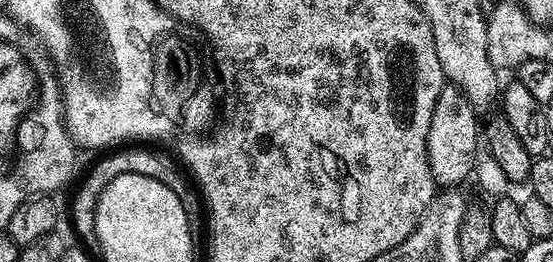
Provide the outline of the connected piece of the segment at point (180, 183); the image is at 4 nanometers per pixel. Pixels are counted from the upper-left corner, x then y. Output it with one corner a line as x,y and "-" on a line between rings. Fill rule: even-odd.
130,145
125,149
114,149
109,153
103,154
101,156
103,159
83,177
82,184
75,189
74,200
70,203
70,223
74,226
75,233
83,239
83,241
81,240
83,244
97,244
98,238
94,232
94,207
98,204
98,198
102,190
105,189
113,179
120,177
124,173
140,173
141,175
147,175
156,181
160,181
160,185
168,185
168,189
172,189
172,193
176,193
176,197
180,197
180,205
184,205
184,213
188,217
188,225
191,229
198,229
198,226
200,226
200,228
203,226
204,203
200,198
199,192
195,190
193,186
190,188
189,185
186,184
187,176
183,174
173,162
171,162
172,164
165,163
160,156
153,155
150,151
141,151
138,147
141,146

